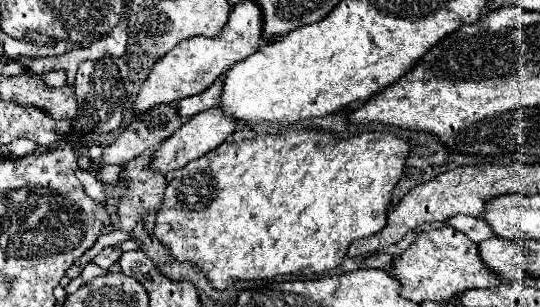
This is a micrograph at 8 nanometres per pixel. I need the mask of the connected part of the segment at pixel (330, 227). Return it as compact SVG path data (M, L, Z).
M290 129L290 131L278 133L278 135L262 135L262 137L256 137L252 141L222 143L216 149L212 149L210 153L206 153L204 157L190 161L184 169L174 171L170 175L162 207L160 207L158 215L156 215L154 235L168 249L170 257L174 261L192 263L196 269L200 269L204 273L204 277L212 283L212 287L216 291L226 291L236 281L274 279L278 275L310 275L310 273L312 275L320 275L324 271L336 269L344 261L352 241L364 239L364 237L372 237L374 233L378 233L386 225L386 209L390 205L390 195L392 195L394 185L402 177L402 167L404 167L404 159L406 159L408 151L410 151L410 145L406 141L394 137L388 131L384 131L384 133L382 131L378 131L378 133L362 133L362 135L350 137L350 139L334 139L332 135L320 133L320 131Z

